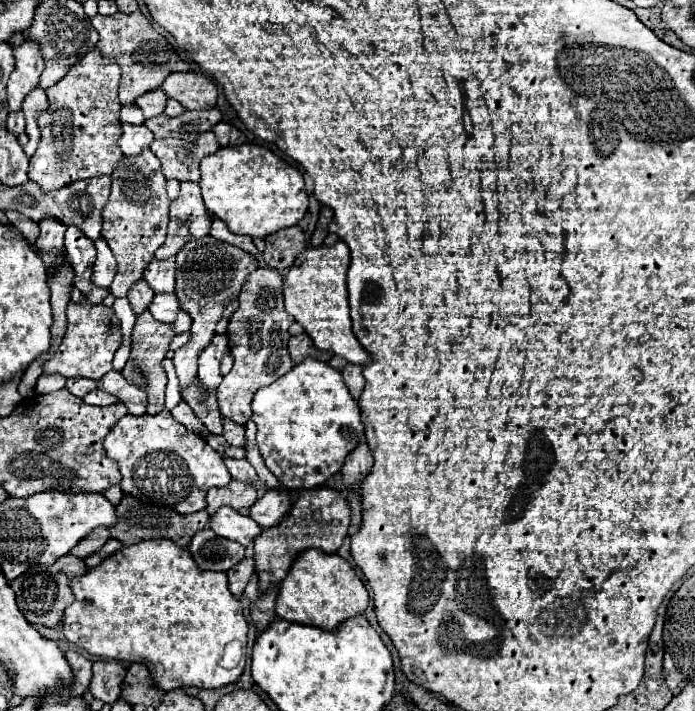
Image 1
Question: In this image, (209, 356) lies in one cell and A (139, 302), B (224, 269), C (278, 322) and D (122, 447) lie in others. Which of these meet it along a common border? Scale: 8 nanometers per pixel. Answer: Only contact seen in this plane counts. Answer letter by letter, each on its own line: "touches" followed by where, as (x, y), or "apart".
A: apart
B: touches (199, 354)
C: touches (227, 340)
D: apart

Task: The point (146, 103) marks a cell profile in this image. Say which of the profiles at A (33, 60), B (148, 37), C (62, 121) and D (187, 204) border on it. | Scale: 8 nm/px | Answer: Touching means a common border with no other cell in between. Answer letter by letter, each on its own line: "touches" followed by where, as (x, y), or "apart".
A: apart
B: touches (146, 92)
C: apart
D: apart

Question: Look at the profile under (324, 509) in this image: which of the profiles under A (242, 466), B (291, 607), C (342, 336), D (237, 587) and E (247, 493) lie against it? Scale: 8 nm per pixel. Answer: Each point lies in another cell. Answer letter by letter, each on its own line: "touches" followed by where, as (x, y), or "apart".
A: apart
B: touches (299, 554)
C: apart
D: touches (253, 564)
E: apart

